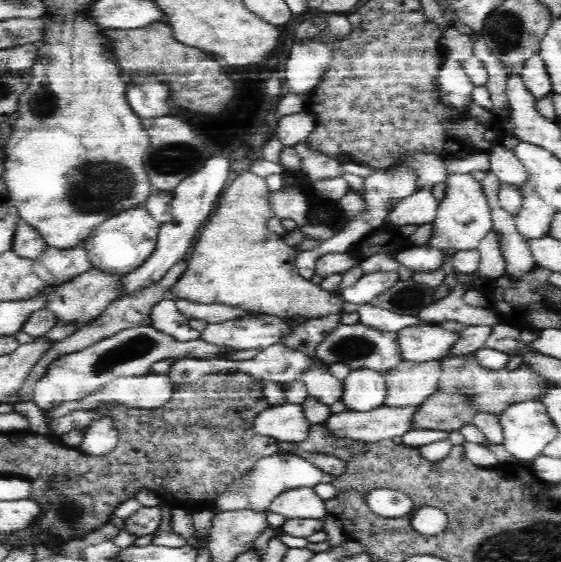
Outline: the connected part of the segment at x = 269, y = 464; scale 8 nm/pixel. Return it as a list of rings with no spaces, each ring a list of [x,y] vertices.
[[[277,454],[271,457],[266,457],[253,468],[250,480],[246,480],[244,486],[234,486],[228,494],[220,496],[216,505],[212,506],[215,511],[233,511],[238,509],[250,508],[257,511],[264,511],[269,507],[270,502],[284,493],[288,488],[298,486],[312,486],[318,484],[328,484],[333,480],[333,477],[326,472],[322,472],[312,466],[310,462],[294,455]]]

